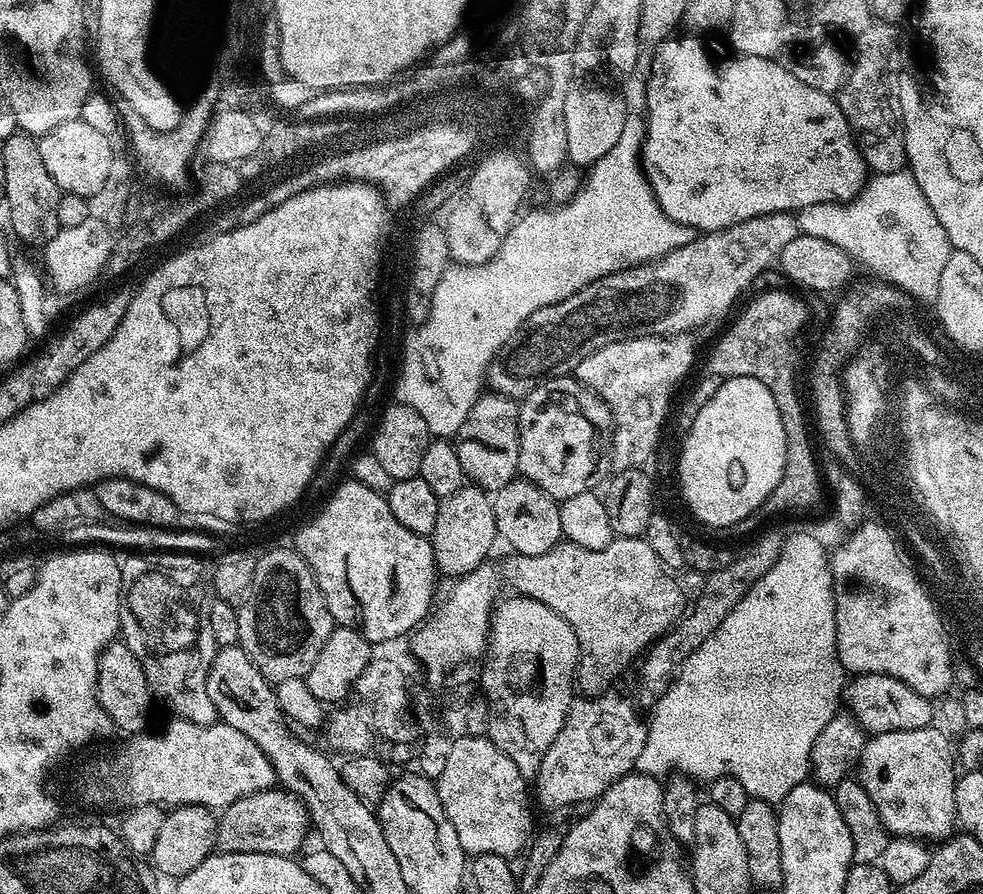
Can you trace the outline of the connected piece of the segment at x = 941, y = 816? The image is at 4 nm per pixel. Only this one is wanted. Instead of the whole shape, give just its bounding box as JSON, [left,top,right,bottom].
[858,726,958,842]

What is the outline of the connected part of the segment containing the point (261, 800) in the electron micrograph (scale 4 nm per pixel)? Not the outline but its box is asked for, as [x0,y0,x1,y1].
[216,786,310,857]

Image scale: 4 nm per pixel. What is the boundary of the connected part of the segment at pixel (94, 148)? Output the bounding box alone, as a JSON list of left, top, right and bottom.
[38,118,114,197]

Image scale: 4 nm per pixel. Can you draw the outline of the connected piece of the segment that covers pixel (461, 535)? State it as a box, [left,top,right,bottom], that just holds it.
[430,486,498,578]

